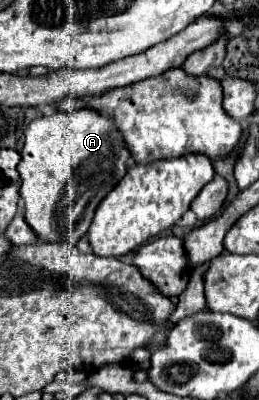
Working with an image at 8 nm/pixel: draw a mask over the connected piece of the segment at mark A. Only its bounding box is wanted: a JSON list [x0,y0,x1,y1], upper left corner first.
[20,107,132,245]

